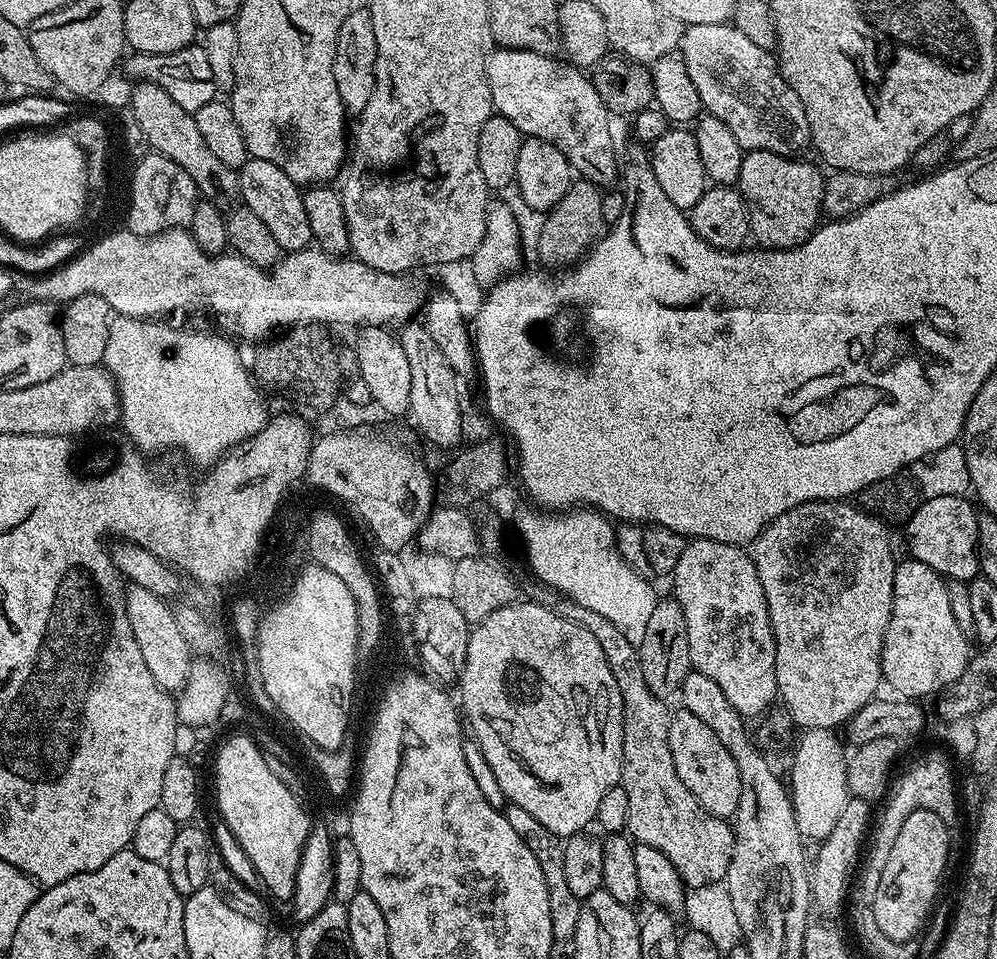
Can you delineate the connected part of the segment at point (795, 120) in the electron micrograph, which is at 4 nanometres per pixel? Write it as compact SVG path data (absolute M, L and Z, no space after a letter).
M689 24L681 31L678 51L686 62L694 90L698 90L703 111L718 118L718 122L726 122L738 146L742 146L745 152L766 150L779 156L796 158L803 153L800 151L804 147L809 147L812 135L810 122L806 122L806 110L802 110L798 94L794 94L792 87L784 81L777 57L772 52L762 50L762 46L757 46L755 42L750 42L750 38L746 38L746 34L742 34L735 24Z

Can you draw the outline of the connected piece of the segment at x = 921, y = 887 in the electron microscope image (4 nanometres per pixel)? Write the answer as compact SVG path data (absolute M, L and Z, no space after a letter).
M914 810L914 814L902 822L872 903L882 934L891 940L914 940L921 935L920 927L936 904L936 895L948 868L948 832L950 825L942 822L934 810Z

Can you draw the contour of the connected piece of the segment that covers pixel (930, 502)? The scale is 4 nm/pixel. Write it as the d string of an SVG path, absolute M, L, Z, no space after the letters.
M962 496L927 498L918 506L902 532L908 539L907 555L934 569L939 576L952 582L971 582L981 575L980 535L978 534L978 512L973 501Z

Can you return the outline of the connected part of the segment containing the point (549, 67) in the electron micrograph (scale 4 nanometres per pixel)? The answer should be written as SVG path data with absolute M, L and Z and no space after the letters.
M497 47L488 55L486 78L493 109L514 122L521 137L542 138L550 146L558 146L577 177L597 186L612 186L615 180L617 183L618 164L616 168L612 128L608 125L610 113L581 69L556 56Z

